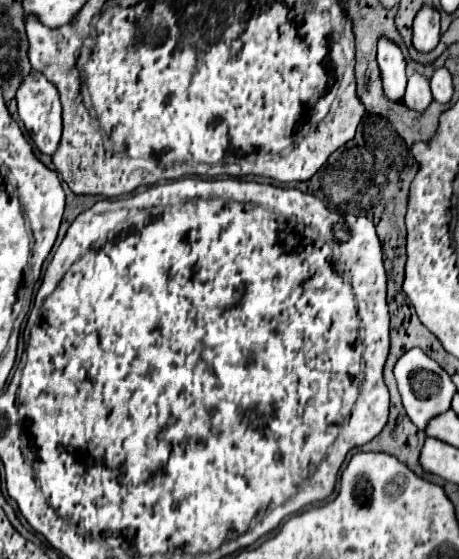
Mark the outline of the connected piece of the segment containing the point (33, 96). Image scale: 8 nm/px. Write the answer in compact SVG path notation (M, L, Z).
M30 72L22 78L18 90L16 90L16 102L18 102L18 114L34 140L34 144L40 148L40 152L52 156L54 150L58 148L60 136L62 136L62 106L58 100L58 90L52 82L44 78L44 74Z

